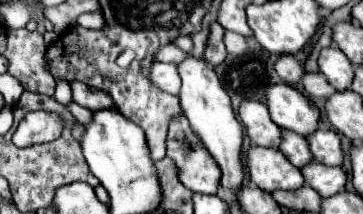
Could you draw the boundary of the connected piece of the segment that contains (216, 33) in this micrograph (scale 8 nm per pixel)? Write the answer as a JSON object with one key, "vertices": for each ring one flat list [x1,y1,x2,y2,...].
{"vertices":[[212,24,210,28,210,38,208,38,208,46,204,52,204,58,208,64,216,66,222,64,226,58,226,48,224,48,224,28,220,24]]}

